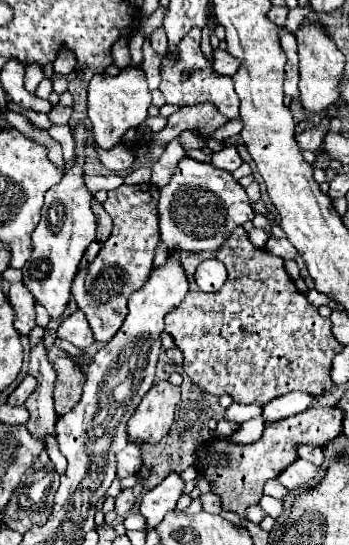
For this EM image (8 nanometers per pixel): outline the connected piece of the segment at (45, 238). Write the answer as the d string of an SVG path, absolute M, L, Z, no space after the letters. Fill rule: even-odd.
M79 121L73 129L75 139L75 163L63 173L63 179L45 193L45 203L41 207L41 221L33 231L33 255L23 265L23 283L31 291L37 303L41 303L49 317L61 317L69 299L71 283L79 269L79 261L87 251L89 243L95 239L95 215L91 211L93 195L83 181L83 163L85 163L85 145L89 143L87 125ZM45 263L47 269L41 271L39 265Z

